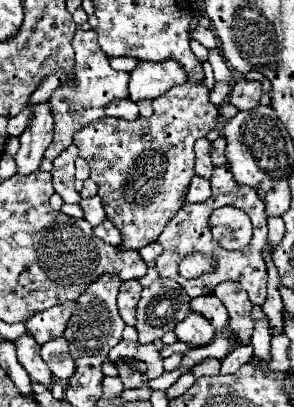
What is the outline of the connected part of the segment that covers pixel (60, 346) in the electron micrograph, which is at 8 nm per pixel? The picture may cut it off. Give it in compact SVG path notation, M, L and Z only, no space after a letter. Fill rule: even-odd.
M53 338L41 346L41 356L51 368L53 376L59 380L67 380L73 372L73 358L69 356L67 342L63 338Z

